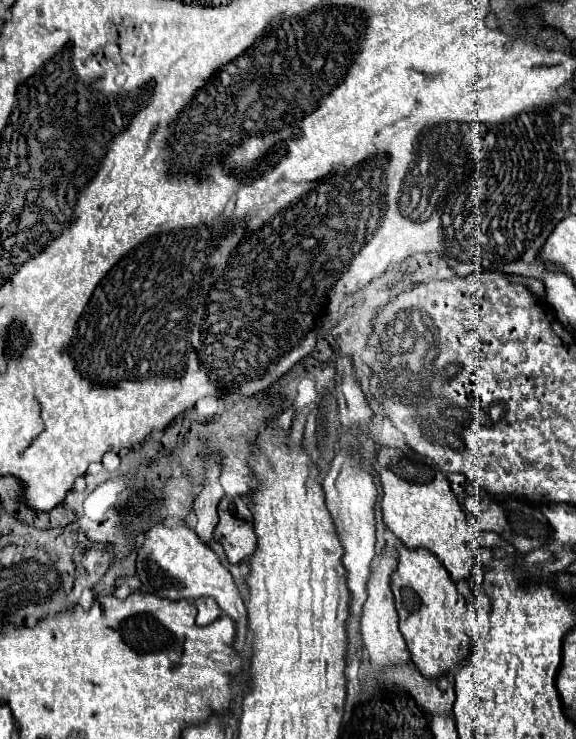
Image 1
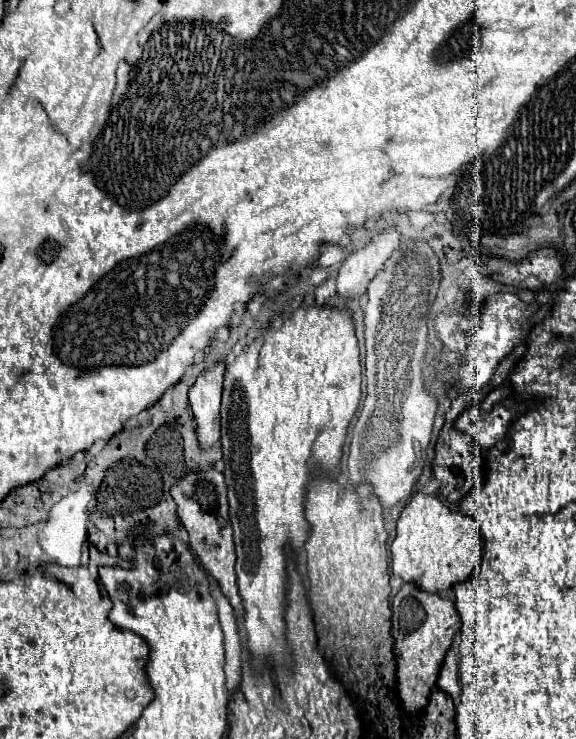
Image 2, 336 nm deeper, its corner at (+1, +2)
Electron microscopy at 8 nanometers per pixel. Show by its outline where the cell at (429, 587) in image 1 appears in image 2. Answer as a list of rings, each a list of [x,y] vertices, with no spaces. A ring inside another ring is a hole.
[[[404,584],[394,598],[390,634],[394,638],[396,690],[404,710],[410,714],[418,714],[428,704],[428,696],[456,632],[458,614],[454,610],[454,602],[432,592],[422,592],[416,584]]]

